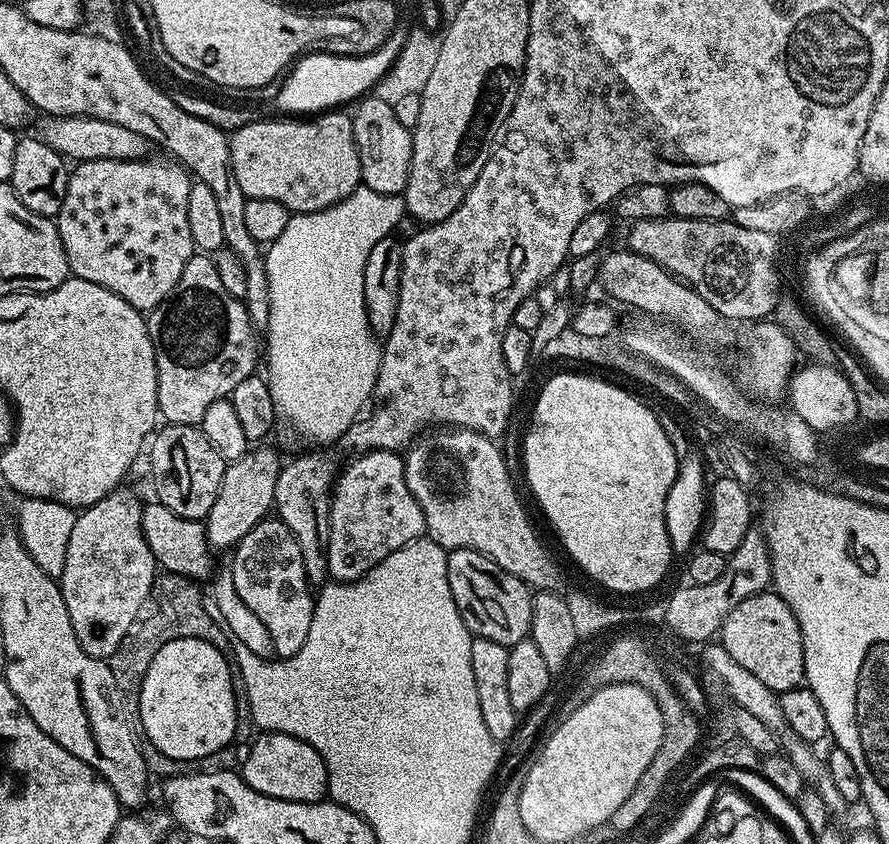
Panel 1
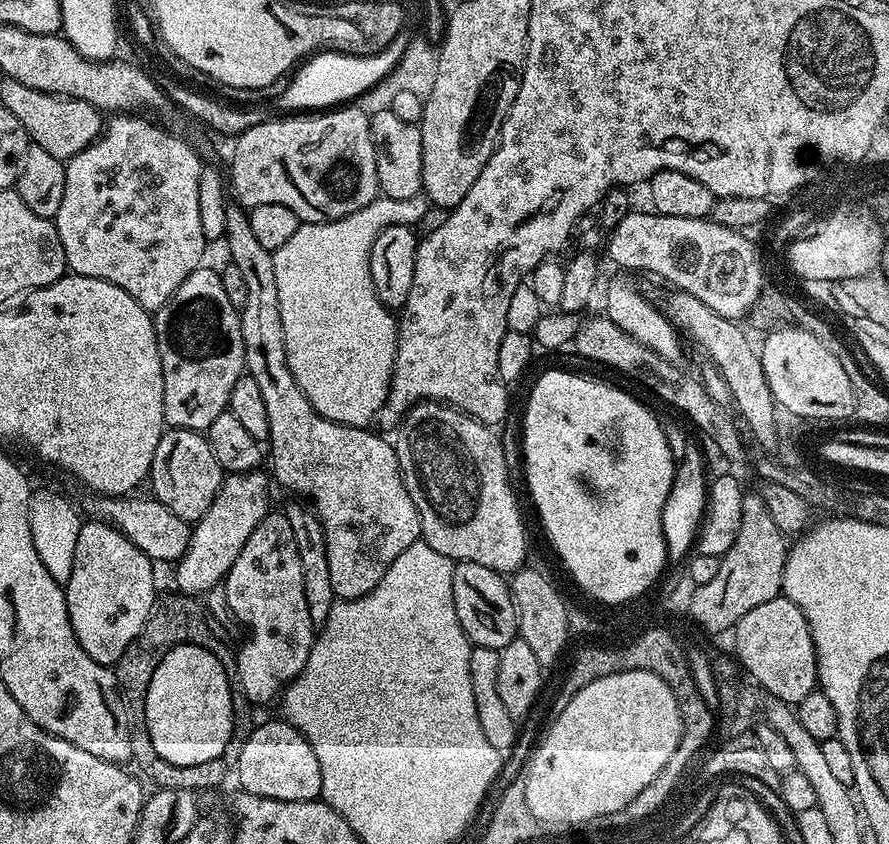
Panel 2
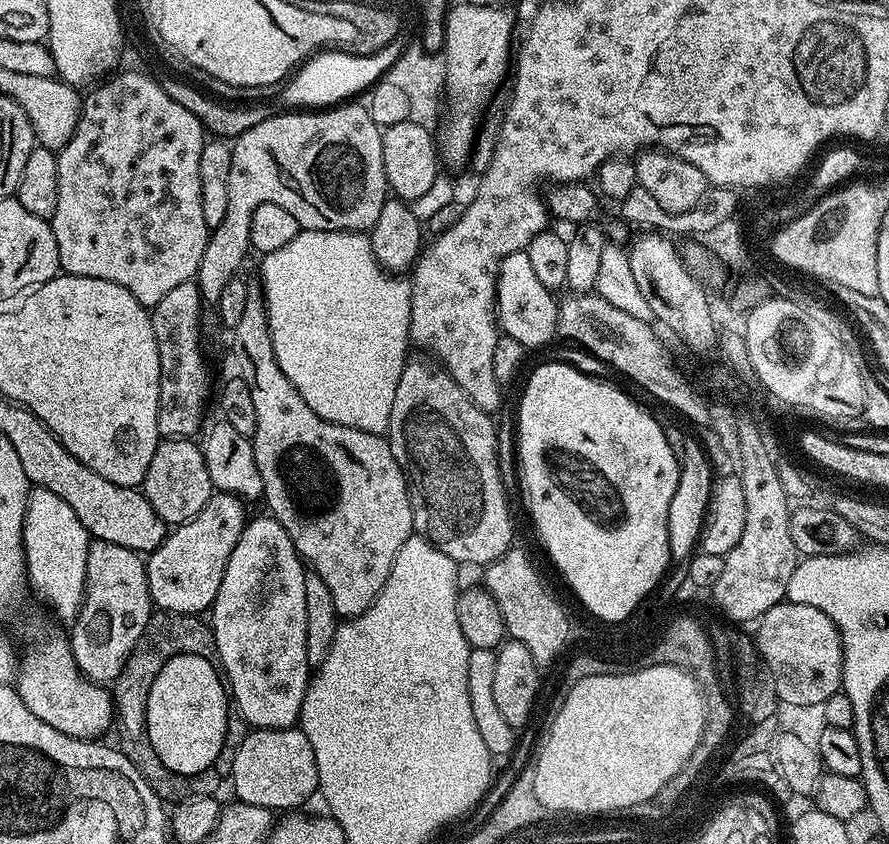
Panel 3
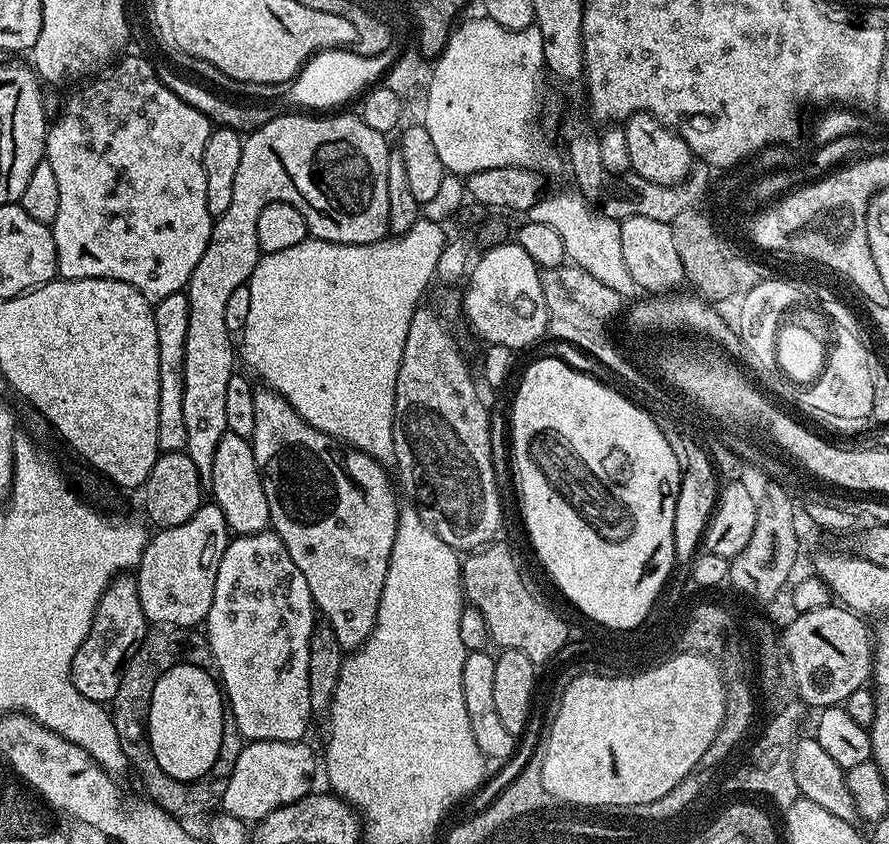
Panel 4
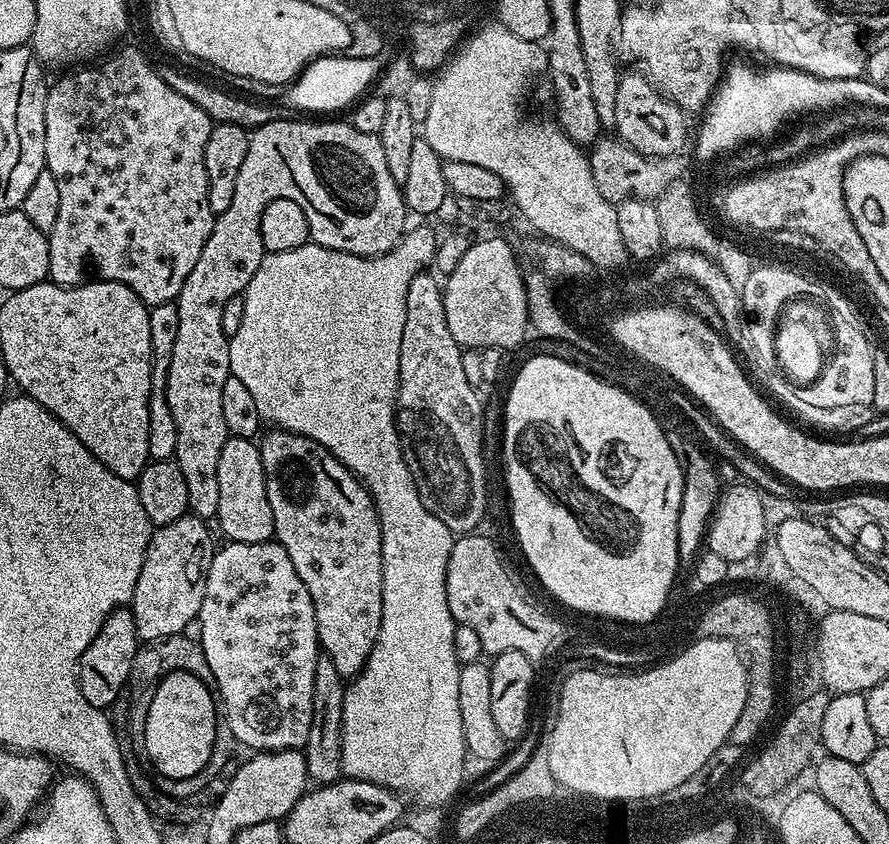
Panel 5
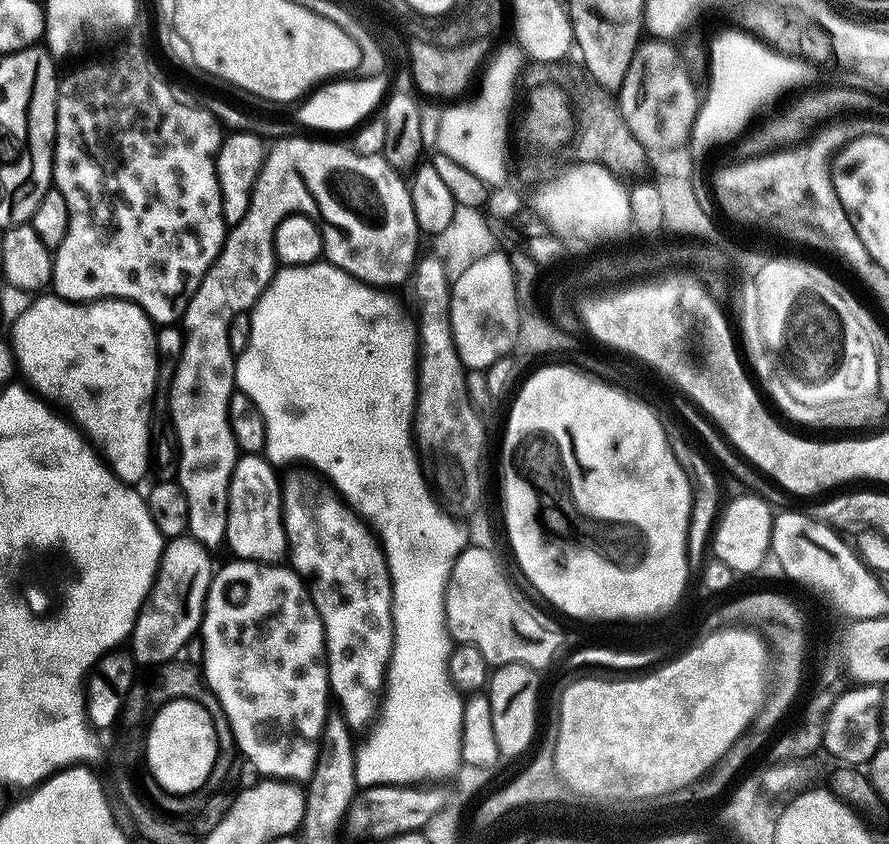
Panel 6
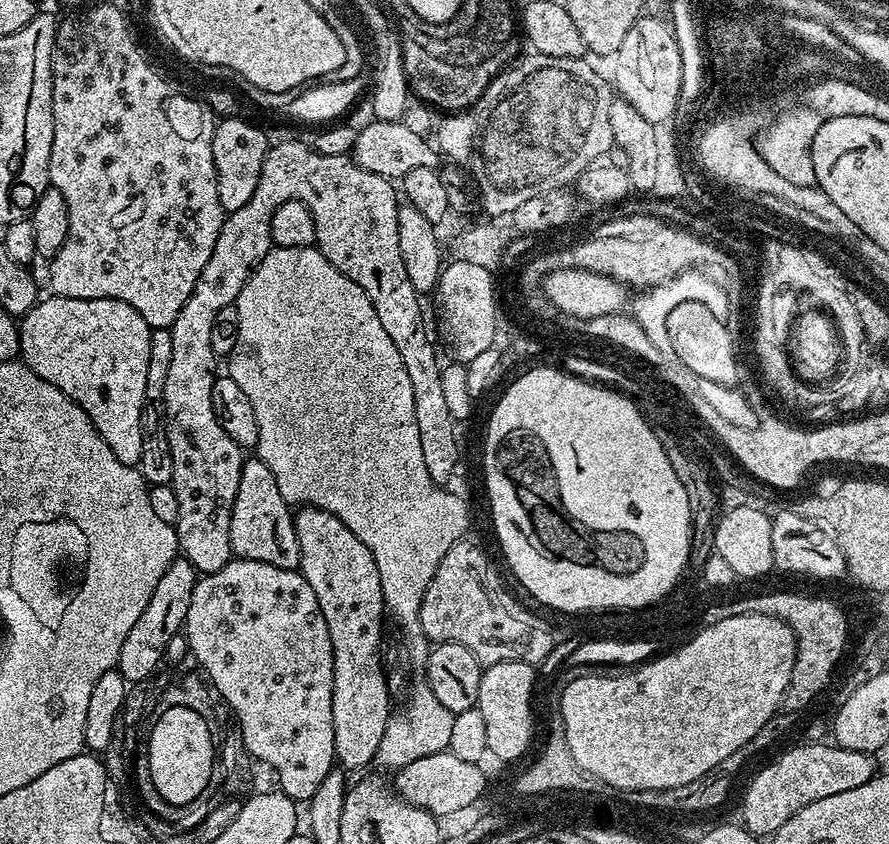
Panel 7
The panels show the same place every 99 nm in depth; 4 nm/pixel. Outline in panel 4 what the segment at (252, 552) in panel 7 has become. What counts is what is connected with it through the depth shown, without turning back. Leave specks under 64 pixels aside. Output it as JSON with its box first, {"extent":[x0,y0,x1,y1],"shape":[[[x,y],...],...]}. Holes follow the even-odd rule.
{"extent":[210,432,270,536],"shape":[[[225,432],[222,442],[218,442],[218,450],[214,450],[210,487],[211,499],[222,510],[229,533],[236,536],[253,536],[269,527],[270,506],[266,502],[260,467],[254,458],[249,437]]]}

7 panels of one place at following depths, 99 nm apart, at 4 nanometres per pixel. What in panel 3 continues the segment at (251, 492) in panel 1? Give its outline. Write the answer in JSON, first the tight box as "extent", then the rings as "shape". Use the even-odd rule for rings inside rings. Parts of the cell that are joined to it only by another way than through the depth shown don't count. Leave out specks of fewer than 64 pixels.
{"extent":[146,492,246,614],"shape":[[[216,492],[194,519],[175,525],[169,531],[168,537],[150,553],[146,560],[148,589],[152,595],[152,603],[157,609],[193,614],[204,614],[211,609],[218,594],[218,586],[222,586],[222,574],[226,574],[226,562],[230,562],[230,554],[246,523],[244,508],[245,501],[239,496],[232,496],[229,492]]]}

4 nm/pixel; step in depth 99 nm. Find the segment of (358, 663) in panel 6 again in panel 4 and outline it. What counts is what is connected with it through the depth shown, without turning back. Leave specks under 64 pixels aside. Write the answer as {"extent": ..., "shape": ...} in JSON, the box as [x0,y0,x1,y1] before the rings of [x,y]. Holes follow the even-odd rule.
{"extent":[250,386,401,650],"shape":[[[264,386],[259,389],[254,398],[254,434],[250,438],[254,458],[260,467],[260,477],[264,483],[264,493],[266,502],[270,506],[270,528],[276,536],[286,546],[294,566],[302,570],[302,578],[306,578],[306,586],[310,586],[312,603],[316,605],[316,611],[321,617],[328,619],[330,635],[338,638],[341,648],[345,650],[359,649],[370,638],[370,634],[376,625],[378,610],[380,609],[380,595],[386,582],[386,574],[392,566],[392,551],[394,550],[394,538],[396,537],[396,527],[400,517],[401,505],[396,504],[396,492],[392,489],[392,480],[388,477],[388,472],[383,463],[372,459],[365,452],[360,452],[334,436],[328,436],[324,432],[319,432],[314,426],[307,422],[292,409],[290,402],[284,397]]]}

